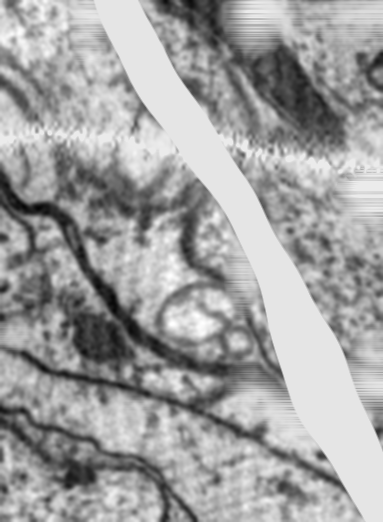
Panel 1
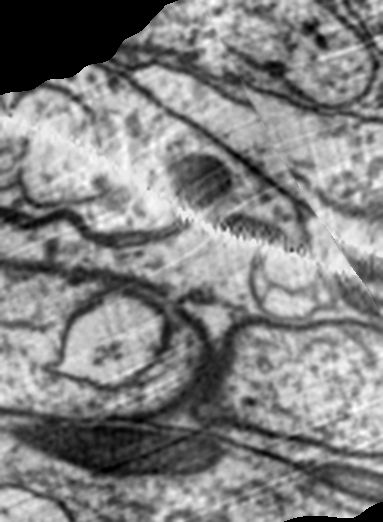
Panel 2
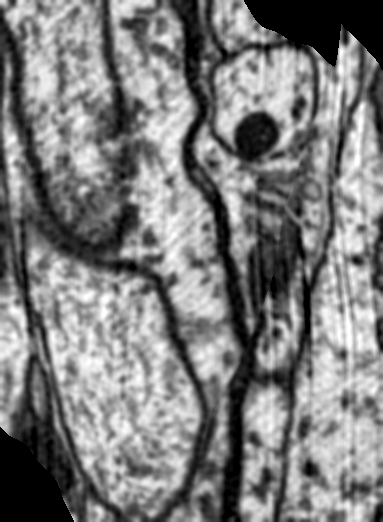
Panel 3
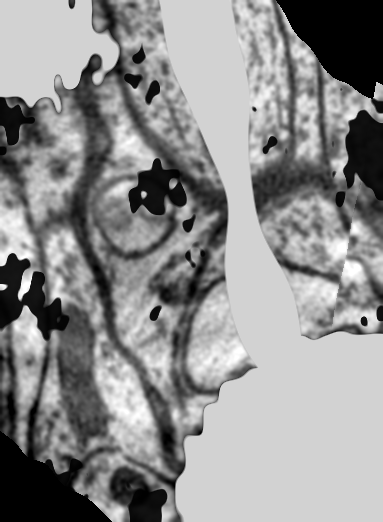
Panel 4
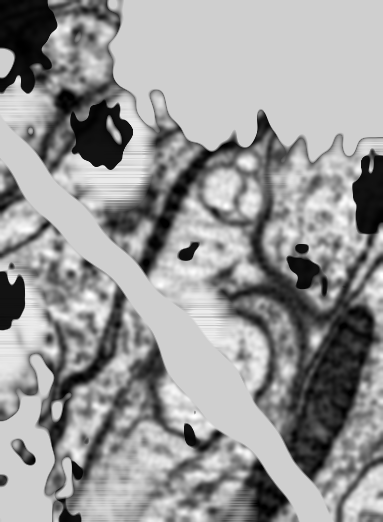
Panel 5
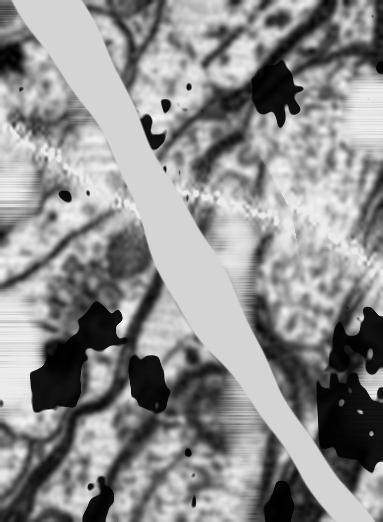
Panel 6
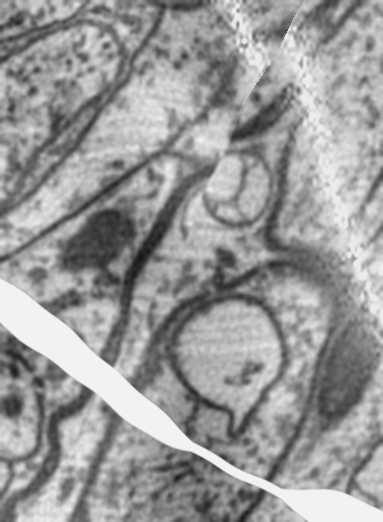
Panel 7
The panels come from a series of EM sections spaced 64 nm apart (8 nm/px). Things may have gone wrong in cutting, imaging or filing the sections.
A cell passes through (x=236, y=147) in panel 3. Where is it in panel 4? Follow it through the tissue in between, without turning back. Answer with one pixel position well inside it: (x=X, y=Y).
(x=112, y=498)

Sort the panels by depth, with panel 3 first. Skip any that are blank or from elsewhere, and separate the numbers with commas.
3, 6, 1, 5, 2, 7, 4

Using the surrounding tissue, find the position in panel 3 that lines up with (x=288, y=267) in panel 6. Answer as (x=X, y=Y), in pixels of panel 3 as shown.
(x=131, y=326)

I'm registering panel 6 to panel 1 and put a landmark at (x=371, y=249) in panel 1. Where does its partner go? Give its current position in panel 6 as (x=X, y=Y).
(x=337, y=177)

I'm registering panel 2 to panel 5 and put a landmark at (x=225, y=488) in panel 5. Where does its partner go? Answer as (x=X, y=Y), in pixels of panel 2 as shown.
(x=18, y=395)

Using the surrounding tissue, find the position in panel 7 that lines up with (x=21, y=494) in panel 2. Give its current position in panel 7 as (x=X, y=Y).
(x=364, y=475)

